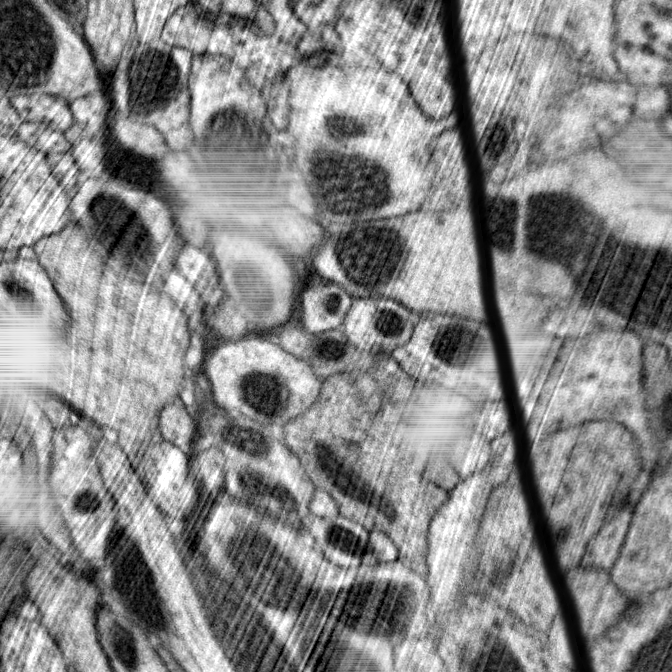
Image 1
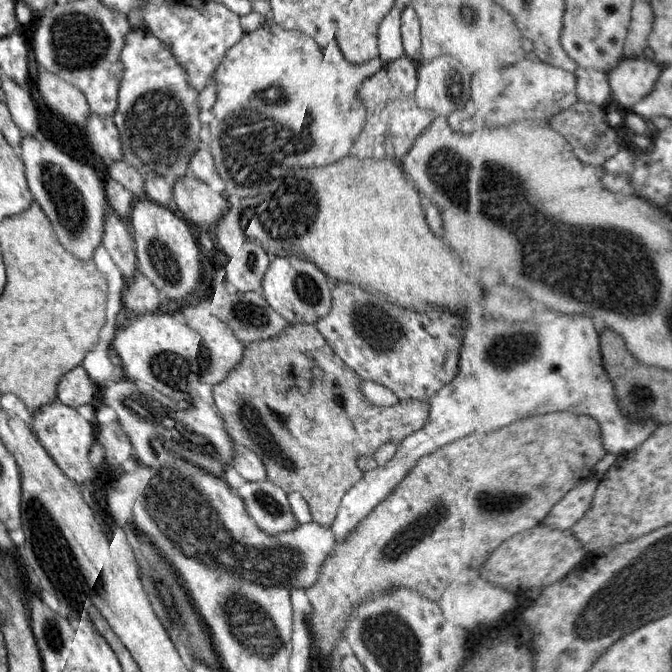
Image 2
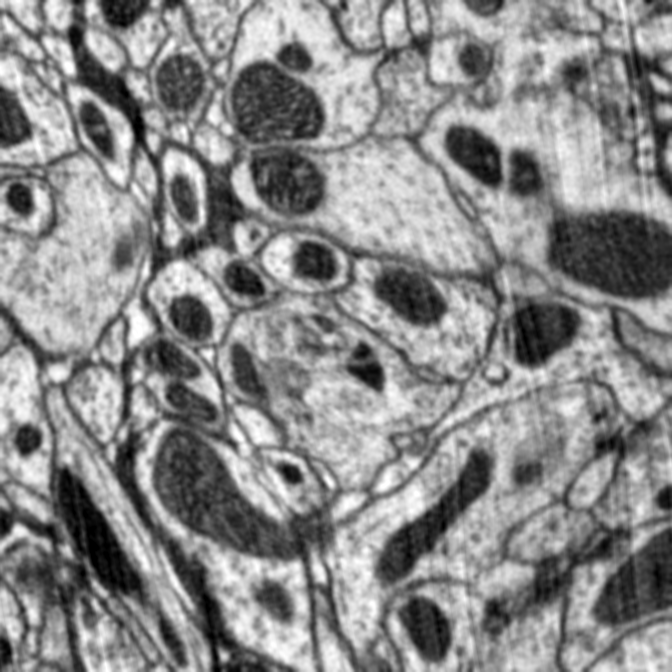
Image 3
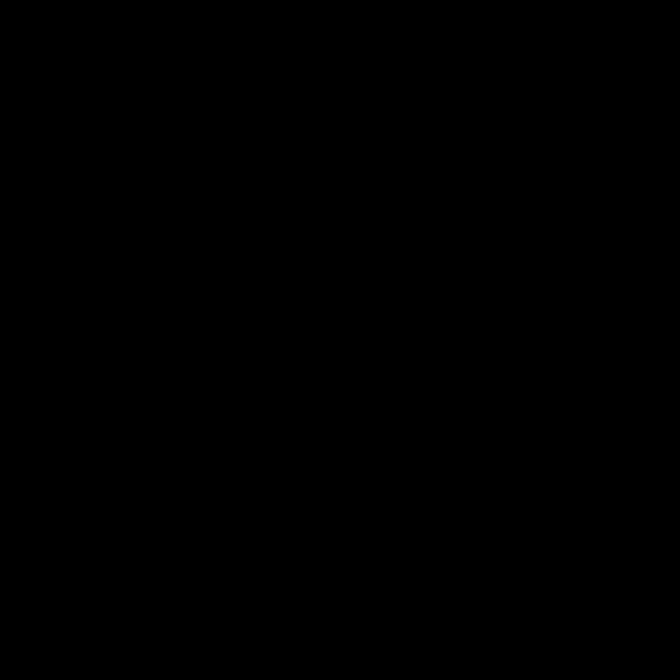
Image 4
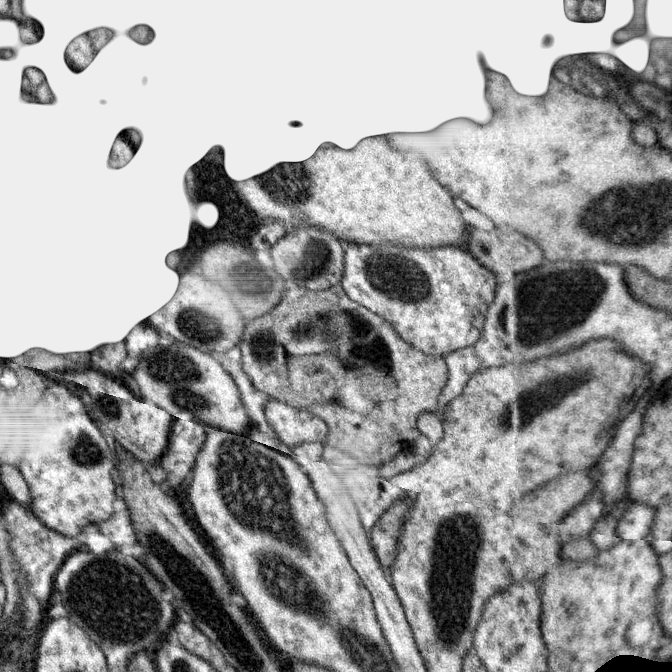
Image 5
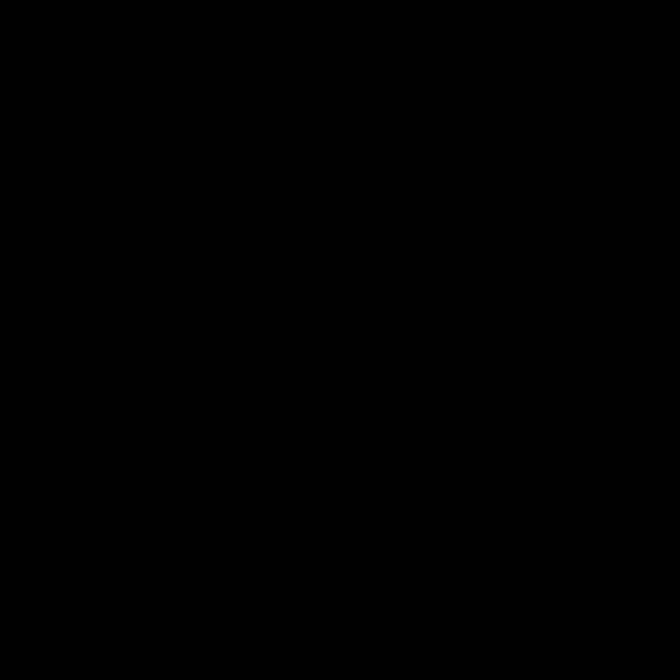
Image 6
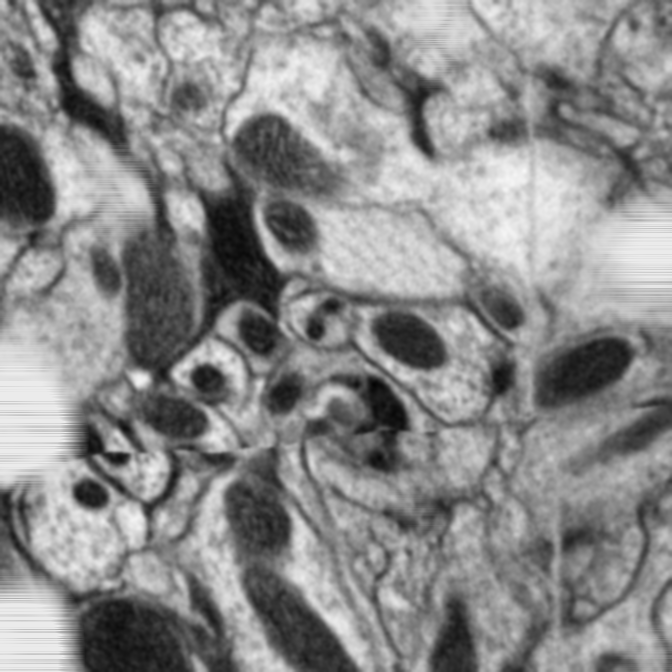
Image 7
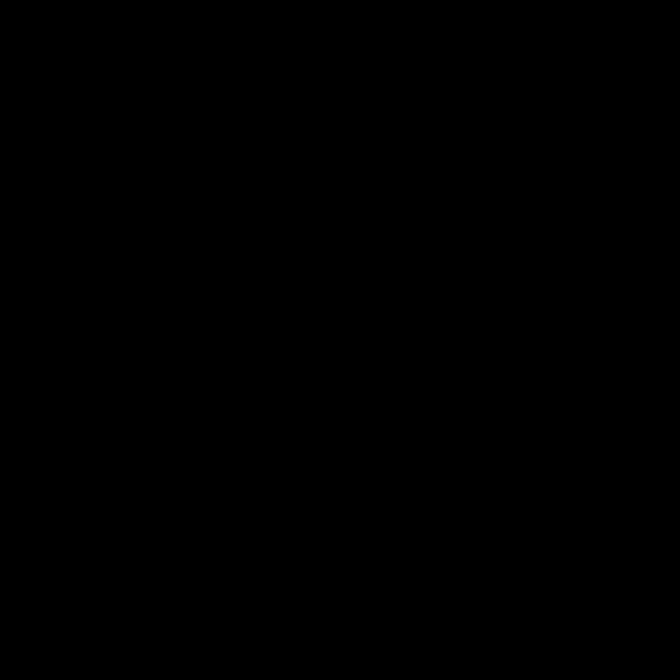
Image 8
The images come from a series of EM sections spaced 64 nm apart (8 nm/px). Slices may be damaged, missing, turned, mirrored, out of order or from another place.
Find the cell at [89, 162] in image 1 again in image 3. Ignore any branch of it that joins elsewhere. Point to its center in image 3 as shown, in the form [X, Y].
[62, 51]

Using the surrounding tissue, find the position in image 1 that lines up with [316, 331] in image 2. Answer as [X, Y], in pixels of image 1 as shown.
[390, 358]

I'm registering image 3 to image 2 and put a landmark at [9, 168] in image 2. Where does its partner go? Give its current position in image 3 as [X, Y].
[54, 121]

